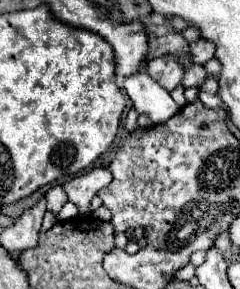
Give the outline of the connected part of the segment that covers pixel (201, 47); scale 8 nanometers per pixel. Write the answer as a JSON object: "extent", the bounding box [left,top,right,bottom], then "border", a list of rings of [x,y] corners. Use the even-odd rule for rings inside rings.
{"extent":[190,39,214,65],"border":[[[198,39],[198,41],[192,41],[190,43],[190,59],[192,63],[198,63],[198,65],[204,65],[208,59],[214,57],[214,43],[206,41],[206,39]]]}

